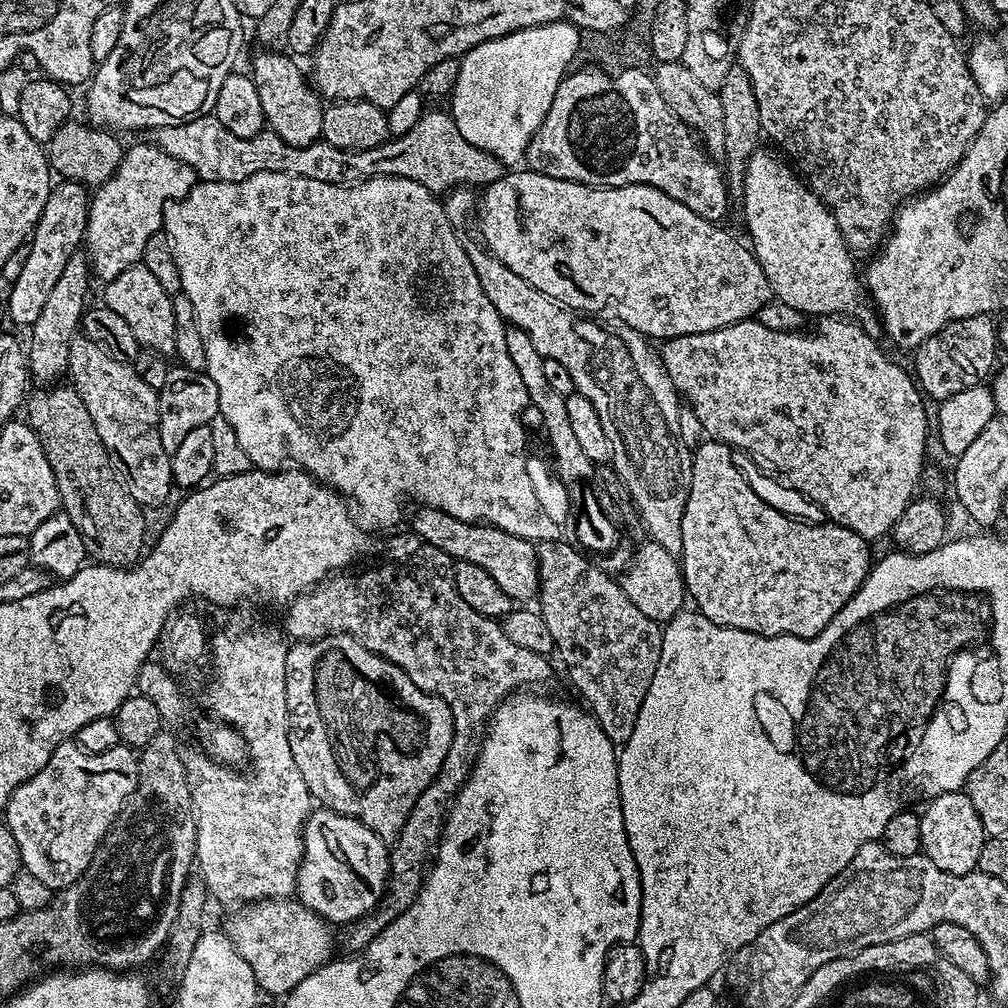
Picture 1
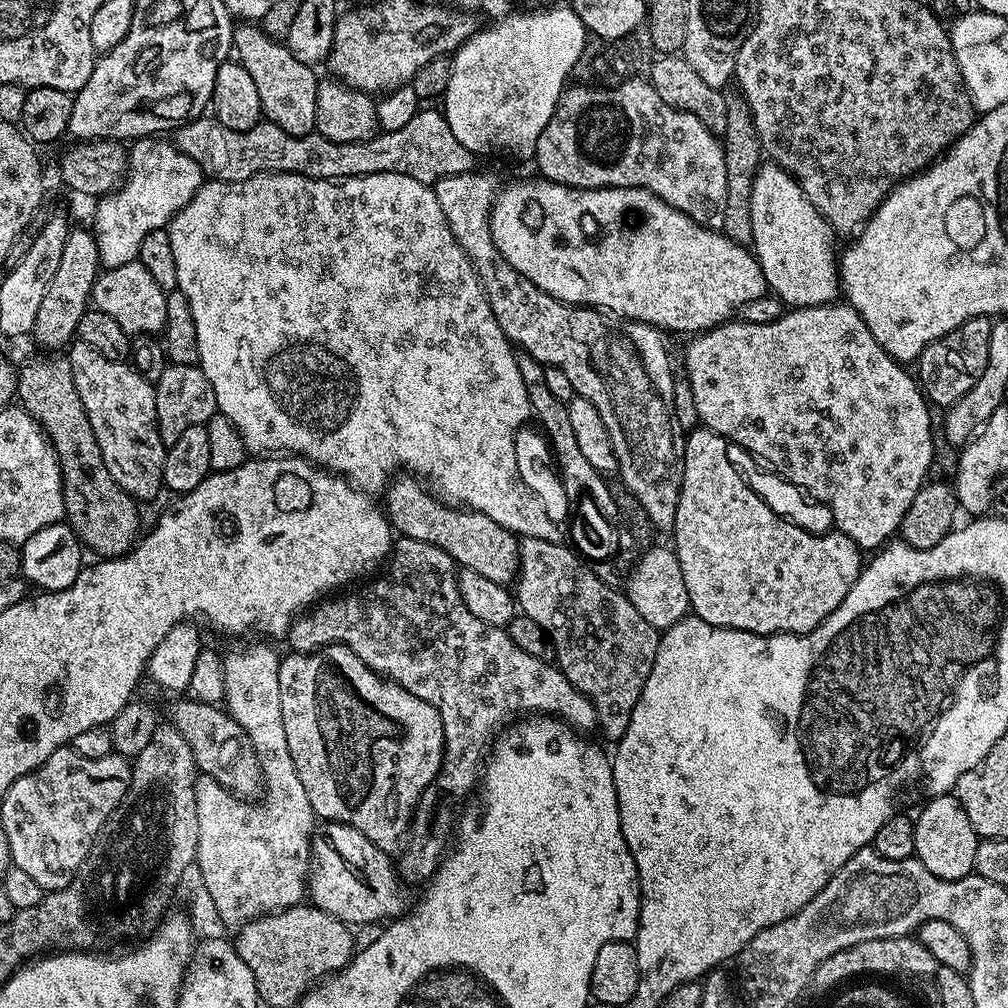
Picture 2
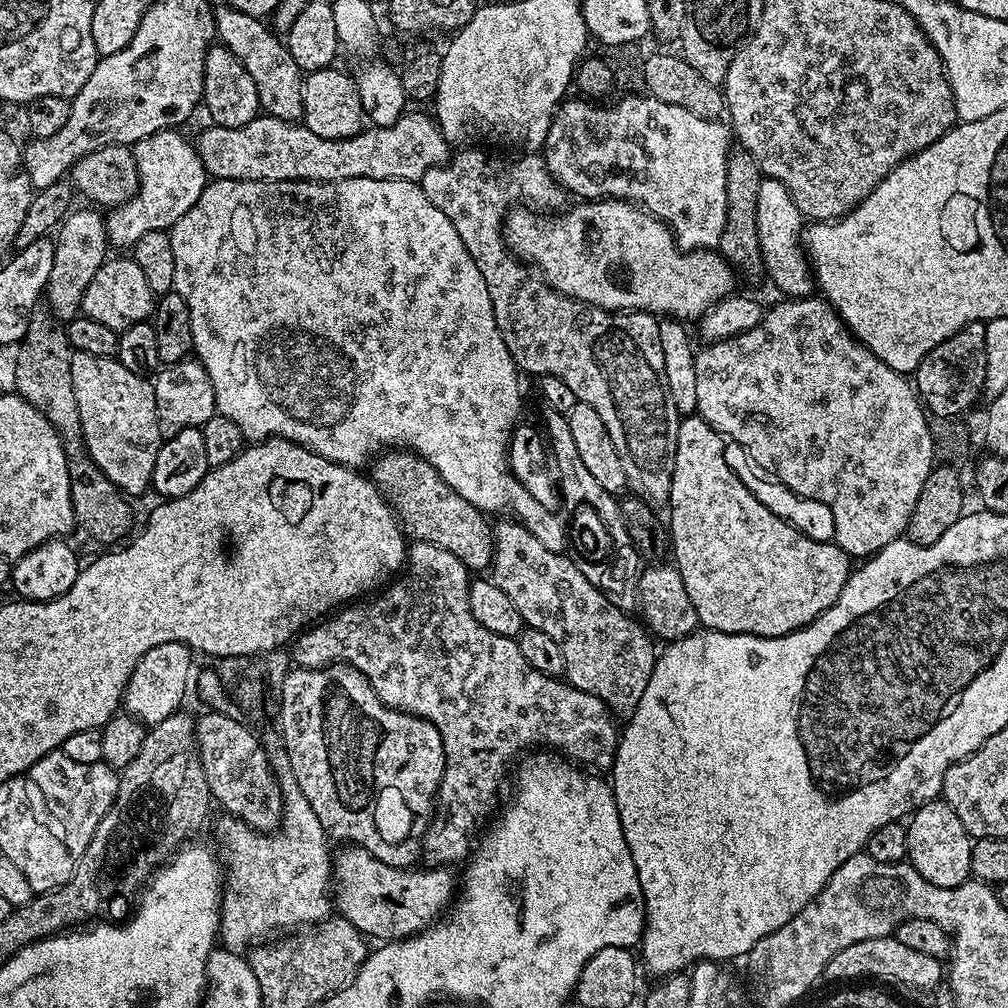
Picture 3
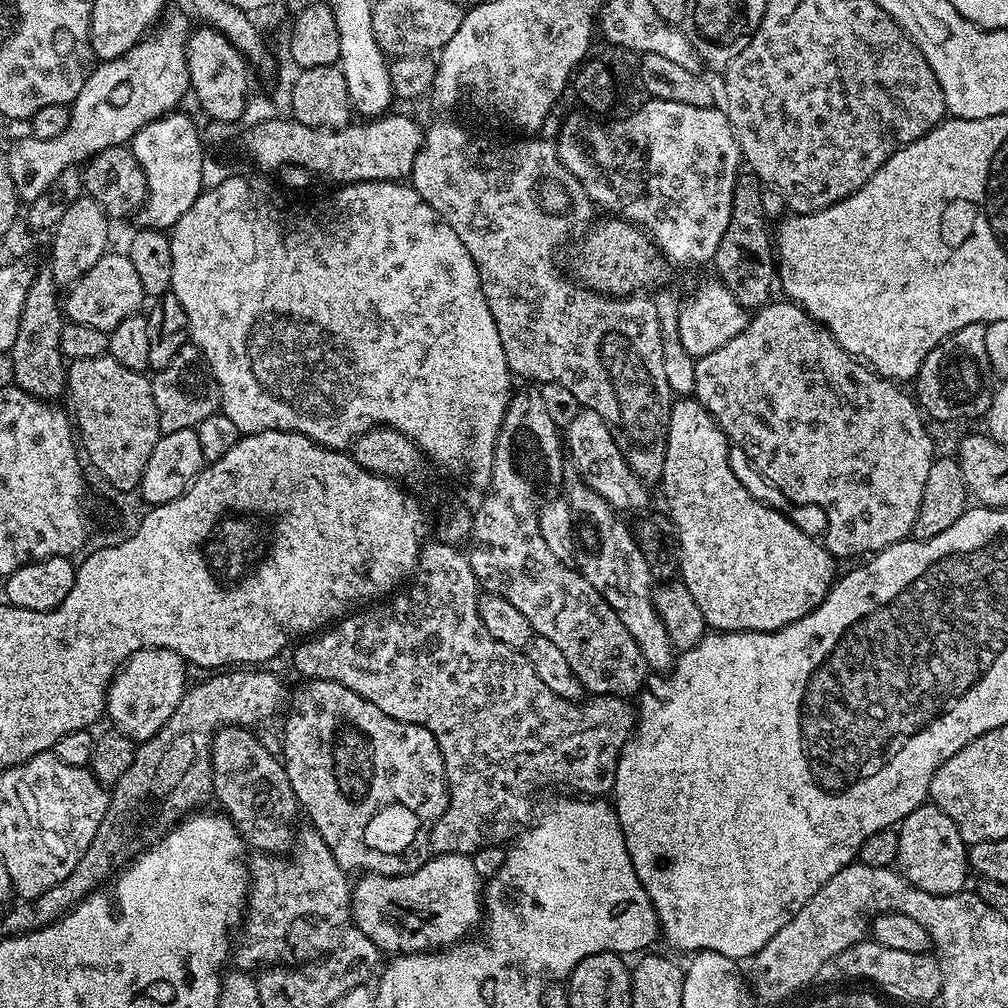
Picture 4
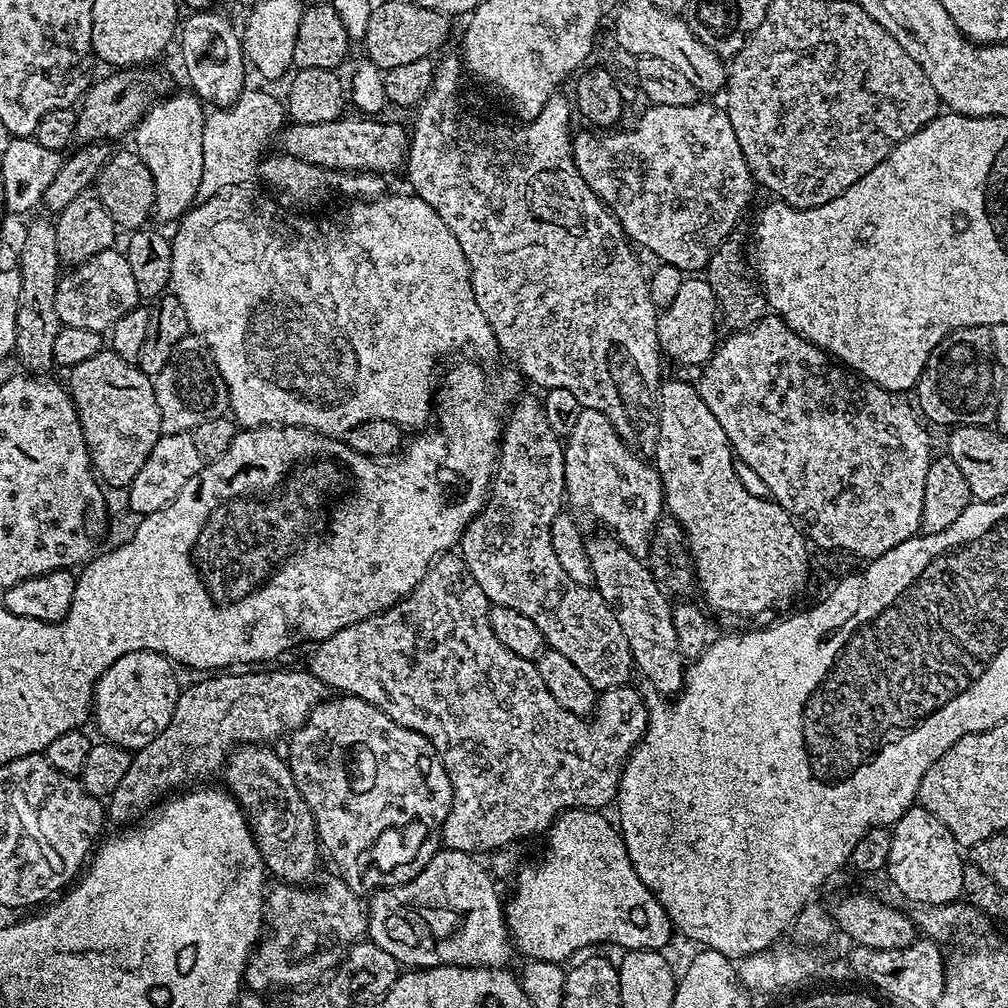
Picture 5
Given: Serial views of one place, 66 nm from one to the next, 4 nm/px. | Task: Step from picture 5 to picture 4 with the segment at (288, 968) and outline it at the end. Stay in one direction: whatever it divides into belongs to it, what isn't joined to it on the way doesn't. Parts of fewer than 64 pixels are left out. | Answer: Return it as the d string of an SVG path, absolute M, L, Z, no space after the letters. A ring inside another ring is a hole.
M310 840L310 850L302 850L302 854L293 851L291 856L294 864L286 858L286 872L284 866L272 866L273 862L266 862L266 854L262 854L262 866L250 866L248 903L242 917L244 944L234 948L234 964L236 960L235 967L242 973L252 974L265 966L303 966L315 961L331 952L333 941L349 927L353 885L350 880L348 884L349 873L342 867L341 861L332 857L330 846L326 846L324 840Z

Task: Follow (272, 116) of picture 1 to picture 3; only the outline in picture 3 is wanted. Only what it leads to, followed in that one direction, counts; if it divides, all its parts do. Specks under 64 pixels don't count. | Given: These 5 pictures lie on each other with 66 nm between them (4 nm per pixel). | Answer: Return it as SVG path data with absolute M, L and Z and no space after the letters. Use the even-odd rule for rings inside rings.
M227 6L217 7L214 15L219 43L231 51L234 58L240 60L253 78L261 109L274 118L299 121L304 114L302 110L304 82L300 67L296 65L294 58L290 58L287 43L259 16L251 16L242 10Z

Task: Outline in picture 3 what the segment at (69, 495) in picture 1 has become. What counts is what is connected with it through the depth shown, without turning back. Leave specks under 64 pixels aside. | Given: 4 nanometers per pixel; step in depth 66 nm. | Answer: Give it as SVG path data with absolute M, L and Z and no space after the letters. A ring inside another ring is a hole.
M33 315L29 320L28 332L19 343L21 350L15 391L47 418L64 443L76 524L84 527L94 539L108 544L104 546L112 546L123 541L133 531L132 508L128 505L131 503L88 456L88 447L84 445L84 434L78 418L78 402L74 402L74 382L70 382L70 362L74 349L68 342L67 331L51 315L40 315Z

